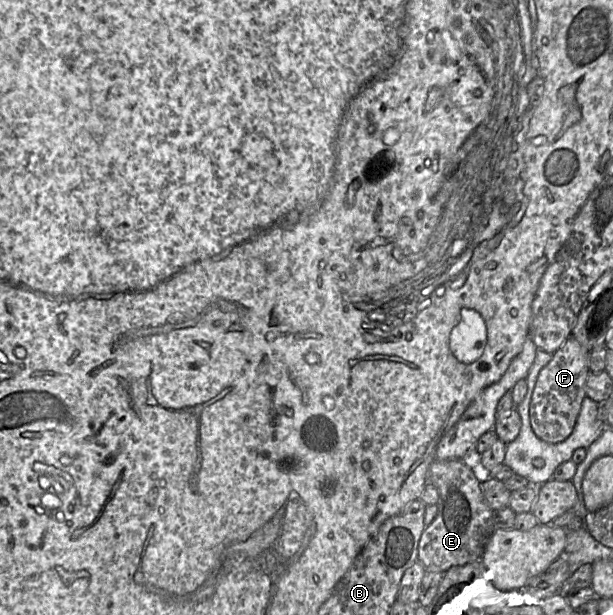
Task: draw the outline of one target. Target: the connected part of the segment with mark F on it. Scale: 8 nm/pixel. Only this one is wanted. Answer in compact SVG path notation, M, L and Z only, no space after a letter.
M570 336L540 371L530 403L531 426L536 436L551 444L567 441L574 433L586 397L586 381L590 374L589 351Z

